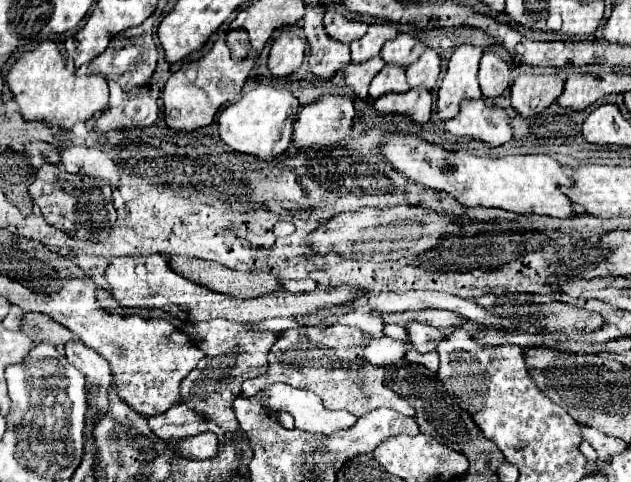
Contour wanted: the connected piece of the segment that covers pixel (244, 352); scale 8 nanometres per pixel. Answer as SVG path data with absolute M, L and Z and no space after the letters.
M208 320L192 324L196 336L200 338L198 348L206 352L196 370L192 370L180 386L180 402L188 404L204 420L214 420L228 438L240 432L236 416L232 414L232 400L240 394L240 384L248 378L262 376L268 370L266 356L276 342L274 332L248 332L242 330L242 324L228 320Z

